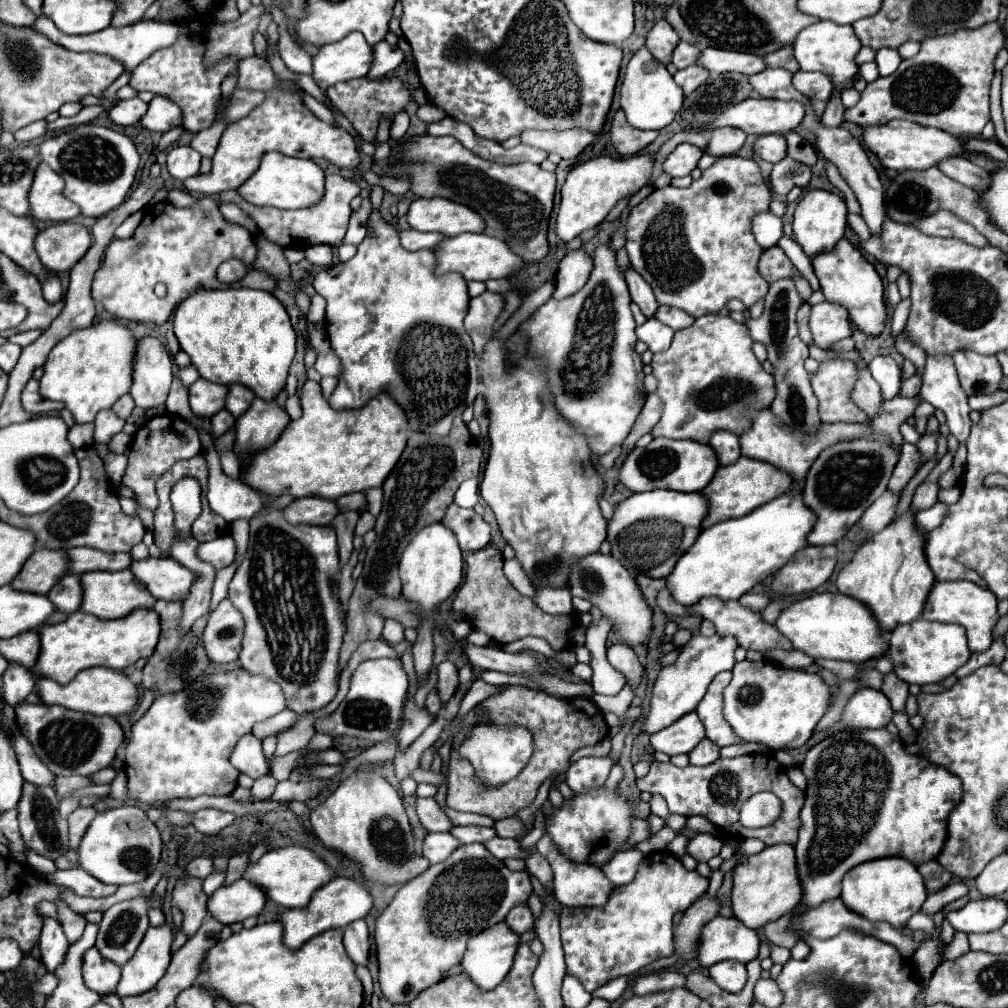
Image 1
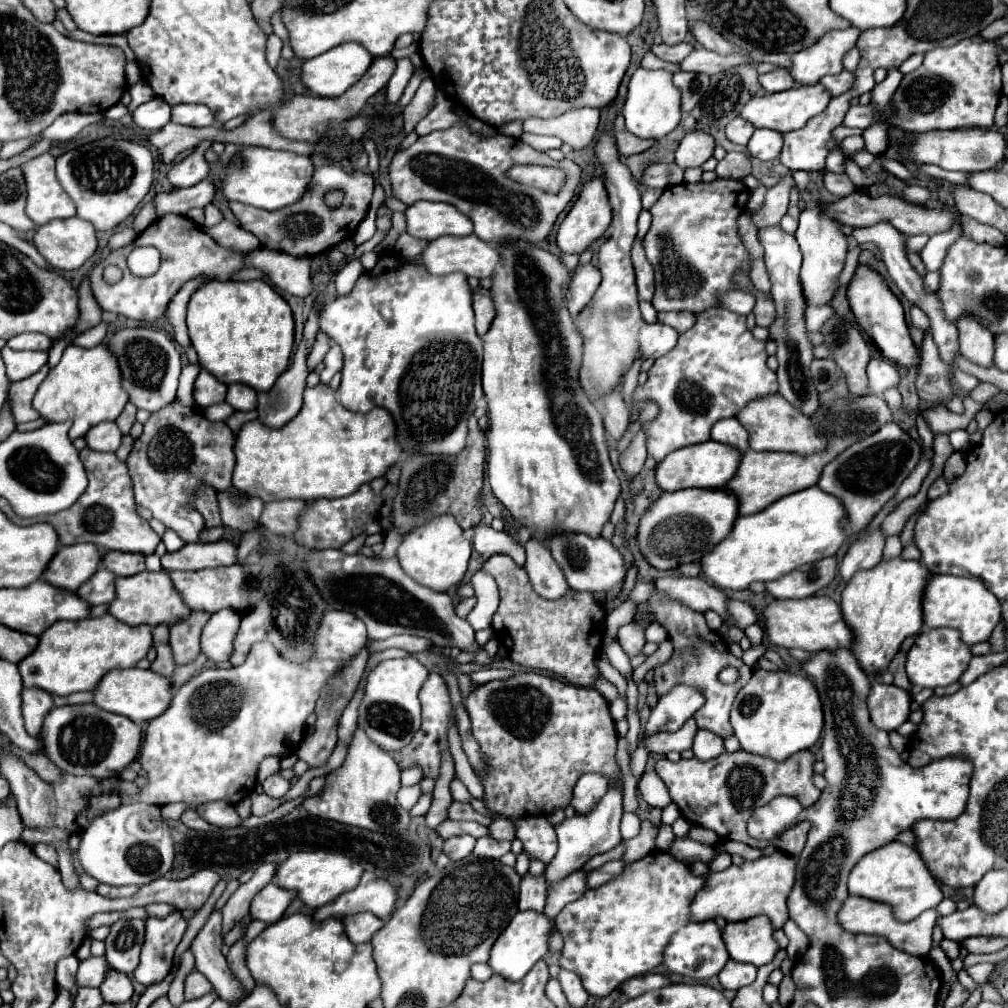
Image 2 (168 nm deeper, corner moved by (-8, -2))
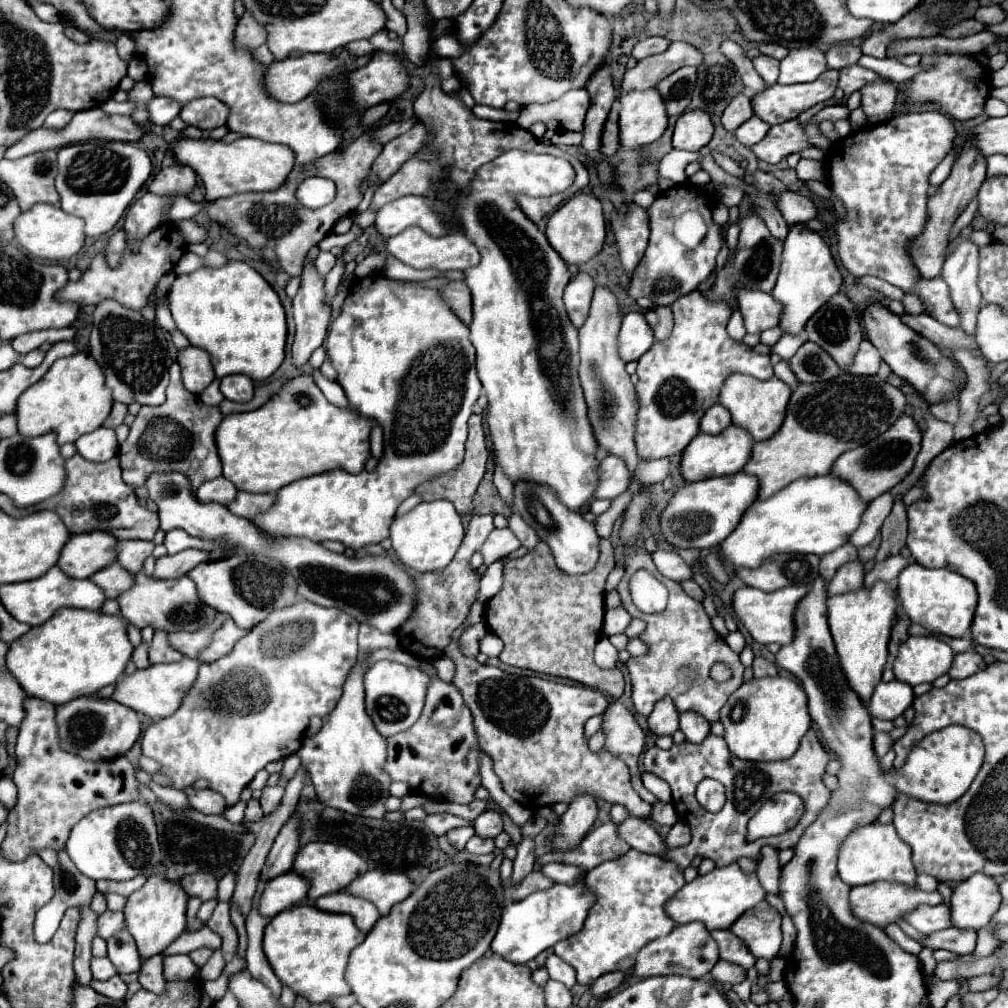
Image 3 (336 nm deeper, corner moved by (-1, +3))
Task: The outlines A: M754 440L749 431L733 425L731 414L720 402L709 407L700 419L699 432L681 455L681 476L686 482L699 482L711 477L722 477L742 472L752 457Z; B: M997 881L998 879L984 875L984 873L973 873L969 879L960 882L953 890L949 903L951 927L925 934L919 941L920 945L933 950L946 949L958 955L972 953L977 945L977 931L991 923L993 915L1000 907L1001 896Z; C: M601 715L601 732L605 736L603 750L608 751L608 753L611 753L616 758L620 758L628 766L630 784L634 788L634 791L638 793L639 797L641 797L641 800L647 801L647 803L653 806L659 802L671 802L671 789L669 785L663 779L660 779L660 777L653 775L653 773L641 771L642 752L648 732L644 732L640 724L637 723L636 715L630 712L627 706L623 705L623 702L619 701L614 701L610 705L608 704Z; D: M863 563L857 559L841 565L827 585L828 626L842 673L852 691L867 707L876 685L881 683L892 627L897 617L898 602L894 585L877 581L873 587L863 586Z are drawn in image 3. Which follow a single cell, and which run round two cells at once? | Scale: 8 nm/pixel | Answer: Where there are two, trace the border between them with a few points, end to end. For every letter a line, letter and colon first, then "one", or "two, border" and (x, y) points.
A: two, border (731, 424), (722, 432), (715, 434), (699, 432)
B: two, border (951, 927), (971, 928), (976, 932)
C: two, border (641, 771), (641, 783), (659, 801)
D: two, border (862, 586), (855, 590), (832, 595), (827, 598)

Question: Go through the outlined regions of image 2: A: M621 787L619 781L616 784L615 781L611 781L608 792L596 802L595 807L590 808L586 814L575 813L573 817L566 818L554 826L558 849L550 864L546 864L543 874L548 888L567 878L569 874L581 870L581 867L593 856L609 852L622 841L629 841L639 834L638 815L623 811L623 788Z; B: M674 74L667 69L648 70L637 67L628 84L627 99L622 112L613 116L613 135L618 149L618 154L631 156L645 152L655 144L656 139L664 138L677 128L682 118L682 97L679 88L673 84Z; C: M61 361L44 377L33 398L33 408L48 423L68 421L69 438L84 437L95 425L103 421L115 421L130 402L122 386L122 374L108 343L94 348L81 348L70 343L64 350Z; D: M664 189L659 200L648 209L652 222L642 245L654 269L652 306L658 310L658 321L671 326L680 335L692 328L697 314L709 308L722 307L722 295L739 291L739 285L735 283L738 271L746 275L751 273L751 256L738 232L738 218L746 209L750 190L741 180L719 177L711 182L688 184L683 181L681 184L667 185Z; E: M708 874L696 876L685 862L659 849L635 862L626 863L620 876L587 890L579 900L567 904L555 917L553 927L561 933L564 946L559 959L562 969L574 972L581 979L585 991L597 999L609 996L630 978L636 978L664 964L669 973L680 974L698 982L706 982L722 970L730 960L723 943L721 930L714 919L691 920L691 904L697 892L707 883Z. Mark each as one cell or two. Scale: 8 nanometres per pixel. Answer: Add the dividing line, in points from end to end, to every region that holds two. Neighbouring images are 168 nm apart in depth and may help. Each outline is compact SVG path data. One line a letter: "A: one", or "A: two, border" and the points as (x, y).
A: two, border (624, 812), (619, 825), (619, 833), (622, 840)
B: two, border (621, 112), (625, 126), (636, 136), (644, 138), (653, 137), (655, 139)
C: one
D: two, border (658, 312), (686, 310), (695, 315)
E: two, border (690, 921), (683, 925), (667, 942), (663, 951), (663, 962)

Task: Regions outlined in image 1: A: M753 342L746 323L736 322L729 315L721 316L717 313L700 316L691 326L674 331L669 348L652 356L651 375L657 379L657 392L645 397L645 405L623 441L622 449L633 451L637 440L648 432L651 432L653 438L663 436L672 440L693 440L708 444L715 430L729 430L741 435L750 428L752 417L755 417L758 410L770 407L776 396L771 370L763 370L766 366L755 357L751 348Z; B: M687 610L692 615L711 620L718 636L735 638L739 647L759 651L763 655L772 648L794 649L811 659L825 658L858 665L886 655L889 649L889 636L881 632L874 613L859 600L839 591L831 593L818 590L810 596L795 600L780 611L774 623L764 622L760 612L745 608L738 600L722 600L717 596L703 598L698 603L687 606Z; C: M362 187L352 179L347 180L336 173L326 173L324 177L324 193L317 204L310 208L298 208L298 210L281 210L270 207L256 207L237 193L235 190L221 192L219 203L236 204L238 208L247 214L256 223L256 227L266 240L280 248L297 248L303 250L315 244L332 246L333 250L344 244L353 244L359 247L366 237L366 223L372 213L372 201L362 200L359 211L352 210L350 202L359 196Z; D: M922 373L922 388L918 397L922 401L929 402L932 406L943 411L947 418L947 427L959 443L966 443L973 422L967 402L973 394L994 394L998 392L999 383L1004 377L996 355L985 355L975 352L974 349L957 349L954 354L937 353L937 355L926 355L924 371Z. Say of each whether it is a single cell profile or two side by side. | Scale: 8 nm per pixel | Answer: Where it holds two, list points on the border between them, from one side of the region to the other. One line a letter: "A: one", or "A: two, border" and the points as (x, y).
A: two, border (654, 394), (661, 404), (661, 413), (651, 431)
B: two, border (774, 623), (774, 627), (788, 639), (792, 648)
C: two, border (354, 211), (349, 216), (343, 237), (331, 245)
D: two, border (952, 355), (952, 362), (960, 386), (968, 396)

